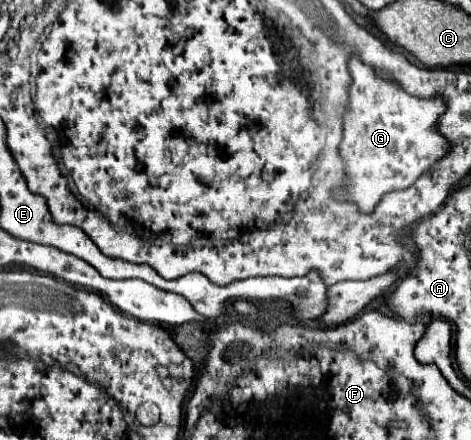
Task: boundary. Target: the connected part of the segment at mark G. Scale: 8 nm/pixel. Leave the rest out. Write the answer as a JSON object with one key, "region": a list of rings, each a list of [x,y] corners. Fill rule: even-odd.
{"region":[[[358,55],[348,59],[352,85],[348,89],[348,111],[344,113],[344,139],[340,155],[346,163],[344,185],[334,189],[334,199],[358,205],[362,213],[374,211],[382,195],[410,187],[438,159],[450,151],[450,141],[438,131],[438,117],[446,111],[442,97],[418,99],[378,77],[372,65],[362,63]],[[400,101],[400,103],[398,103]]]}

